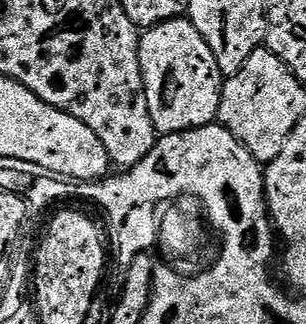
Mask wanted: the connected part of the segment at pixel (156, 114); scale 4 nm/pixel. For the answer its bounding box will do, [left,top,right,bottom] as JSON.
[138,17,224,135]

